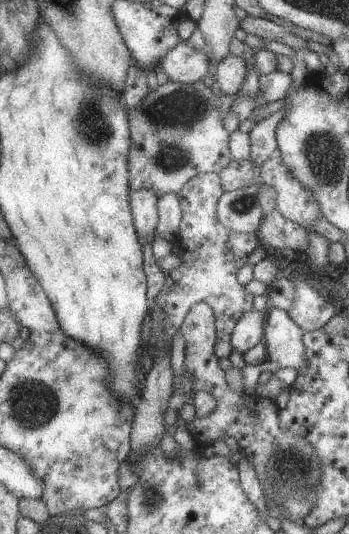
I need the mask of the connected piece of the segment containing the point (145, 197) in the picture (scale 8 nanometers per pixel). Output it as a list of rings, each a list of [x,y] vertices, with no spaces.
[[[153,190],[133,191],[131,194],[131,208],[134,213],[135,226],[142,240],[153,242],[159,224],[159,197]]]

